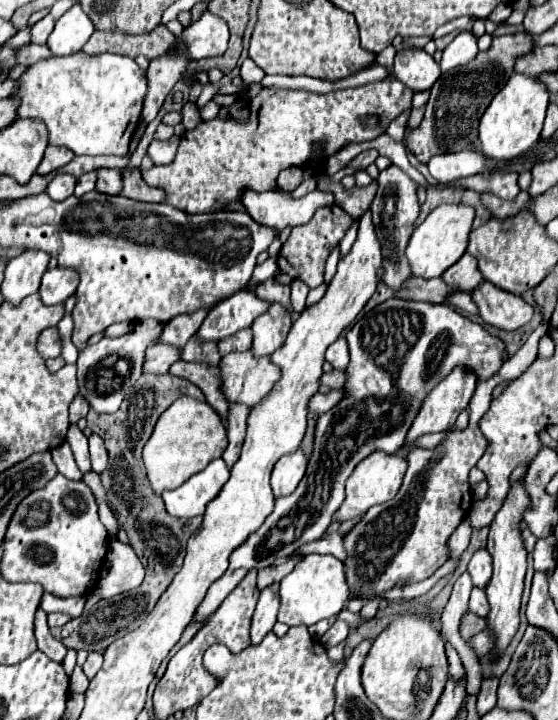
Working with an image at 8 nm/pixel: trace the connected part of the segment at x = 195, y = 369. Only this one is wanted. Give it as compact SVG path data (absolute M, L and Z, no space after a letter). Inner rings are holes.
M176 361L176 365L172 365L170 369L172 375L182 377L192 381L196 387L202 389L202 393L206 395L206 401L210 403L210 407L216 409L216 413L226 419L228 415L228 401L222 393L222 379L220 379L220 369L208 363L186 363L186 361Z

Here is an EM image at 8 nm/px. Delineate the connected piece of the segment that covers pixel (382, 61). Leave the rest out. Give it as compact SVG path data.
M390 45L382 52L380 52L376 57L377 63L383 67L386 67L386 69L390 71L390 77L393 77L393 62L396 53L396 49Z

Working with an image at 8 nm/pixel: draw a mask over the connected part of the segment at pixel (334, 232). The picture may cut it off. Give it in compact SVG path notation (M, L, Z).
M338 205L334 207L320 207L318 215L314 215L306 225L292 229L288 241L282 245L280 257L278 257L278 267L282 273L304 281L310 289L318 287L324 283L324 265L328 255L332 253L334 247L338 247L338 243L342 241L342 237L346 235L346 231L350 229L350 225L354 223L354 217L348 217L348 213L344 213Z

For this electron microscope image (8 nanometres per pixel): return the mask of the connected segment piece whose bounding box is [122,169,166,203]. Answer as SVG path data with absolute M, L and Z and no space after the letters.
M140 169L132 173L124 173L122 177L124 177L124 189L122 189L124 197L144 201L144 203L164 203L166 201L166 193L162 189L148 187L144 183L144 179L140 177Z

